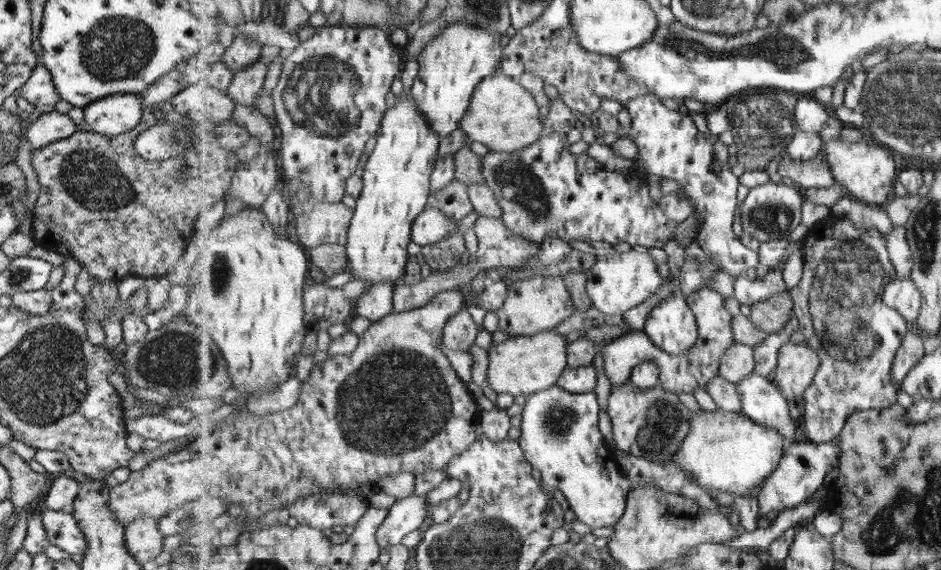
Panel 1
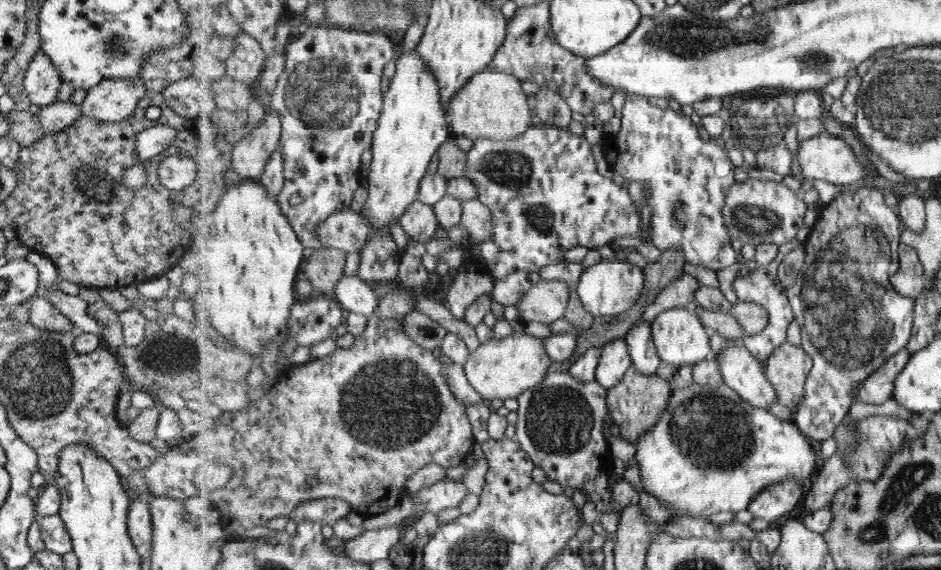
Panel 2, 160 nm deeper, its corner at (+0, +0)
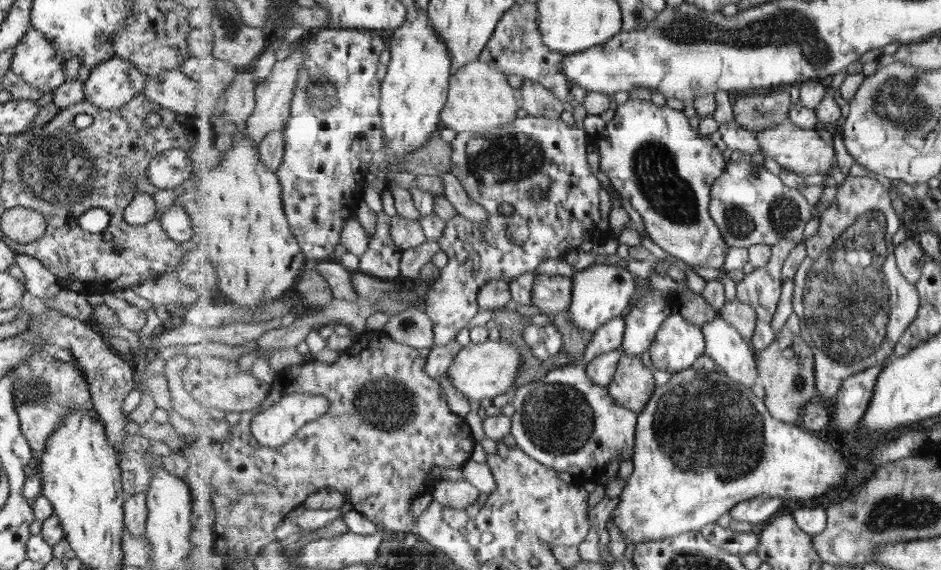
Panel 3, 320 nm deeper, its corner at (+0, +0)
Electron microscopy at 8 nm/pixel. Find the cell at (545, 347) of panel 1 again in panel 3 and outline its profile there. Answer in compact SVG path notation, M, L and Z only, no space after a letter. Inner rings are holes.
M489 340L485 343L470 342L458 352L452 365L448 368L447 374L456 390L461 392L469 401L477 402L477 400L485 400L485 398L495 398L499 394L511 397L511 390L515 386L521 365L521 354L515 345L506 344L499 340L495 342Z

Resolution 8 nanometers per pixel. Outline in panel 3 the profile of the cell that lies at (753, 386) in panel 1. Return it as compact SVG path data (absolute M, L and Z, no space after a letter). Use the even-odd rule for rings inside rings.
M713 317L703 328L706 334L706 354L719 366L719 371L733 380L753 386L758 382L755 348L727 320Z

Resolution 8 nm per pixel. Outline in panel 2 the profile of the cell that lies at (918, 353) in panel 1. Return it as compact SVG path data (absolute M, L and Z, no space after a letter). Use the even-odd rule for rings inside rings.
M906 348L897 355L893 355L882 367L879 367L862 387L856 392L856 400L865 404L883 404L892 394L895 388L895 381L904 366L909 362L912 353Z

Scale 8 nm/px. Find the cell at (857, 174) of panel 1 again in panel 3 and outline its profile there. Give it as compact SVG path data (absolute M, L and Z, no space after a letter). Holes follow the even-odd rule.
M785 120L782 123L763 129L756 134L760 147L762 148L762 157L774 159L782 168L796 172L800 175L821 174L831 170L835 164L835 146L833 143L827 143L816 130L807 130L799 128L791 120Z

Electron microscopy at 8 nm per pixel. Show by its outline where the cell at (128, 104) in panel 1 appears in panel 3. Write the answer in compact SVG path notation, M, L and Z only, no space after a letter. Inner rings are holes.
M117 56L109 57L89 70L88 78L82 83L83 100L103 110L115 110L141 93L147 76L141 74L130 62Z

